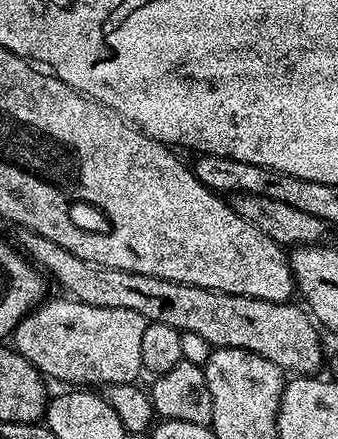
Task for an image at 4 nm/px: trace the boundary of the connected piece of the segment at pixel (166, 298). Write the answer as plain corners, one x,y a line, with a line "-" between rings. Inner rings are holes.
28,230
16,234
20,251
52,283
54,280
65,291
62,293
80,304
135,310
143,314
145,321
150,324
163,322
180,332
199,334
199,338
207,338
213,348
242,348
251,354
259,354
289,374
313,374
321,364
322,333
310,313
304,307
296,308
293,302
276,304
250,296
236,296
210,288
171,282
147,274
100,268
95,262
87,262
63,250
63,246
51,242
51,238
43,238

